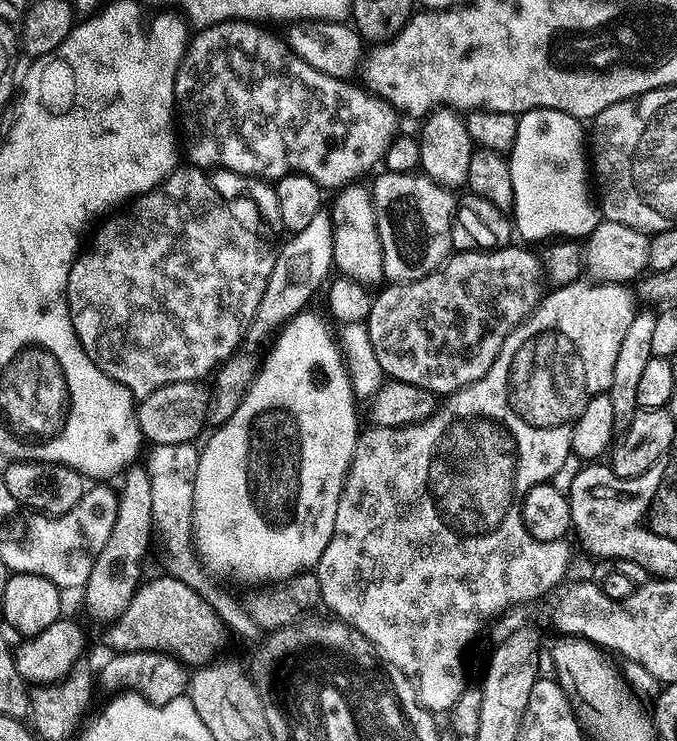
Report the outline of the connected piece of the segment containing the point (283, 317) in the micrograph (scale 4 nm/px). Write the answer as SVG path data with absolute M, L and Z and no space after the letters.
M321 208L305 229L293 233L273 257L270 278L258 304L258 310L246 333L247 339L260 340L272 330L277 331L288 320L303 311L316 288L329 279L333 271L333 230L335 225L329 209Z

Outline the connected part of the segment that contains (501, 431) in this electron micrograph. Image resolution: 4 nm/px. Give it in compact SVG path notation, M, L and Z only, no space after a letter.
M577 282L574 284L562 284L551 289L552 293L545 295L539 301L536 307L520 324L502 342L501 349L498 350L497 357L494 362L486 370L484 377L480 377L472 384L467 384L465 388L459 388L457 392L452 393L451 396L443 397L442 403L437 407L435 412L428 415L427 420L421 421L420 424L407 424L404 428L378 428L375 426L368 426L368 429L361 431L356 438L356 445L354 446L354 454L352 461L348 467L348 473L344 479L344 489L338 498L338 514L334 518L334 534L330 538L330 542L326 546L326 550L322 550L322 558L316 563L315 573L318 582L322 586L322 598L324 599L323 607L329 608L332 611L331 615L335 619L349 624L354 630L361 632L364 637L369 640L372 645L376 647L376 652L386 664L393 664L398 666L398 670L402 670L402 674L406 674L415 683L416 692L420 695L420 703L433 714L447 714L451 712L454 702L458 702L458 698L462 698L464 689L469 687L470 680L464 677L464 651L471 646L476 640L476 635L491 622L495 616L503 614L507 608L516 608L519 604L528 604L531 600L536 600L539 596L547 594L551 588L559 589L561 587L560 579L568 572L568 563L572 560L572 552L568 549L569 541L567 539L555 540L554 542L542 542L535 540L530 534L530 530L526 530L524 525L523 506L526 494L536 484L546 484L551 481L552 476L557 473L559 466L565 461L566 456L572 454L572 427L577 418L582 414L582 410L586 410L586 402L590 402L590 398L597 394L603 393L614 378L614 362L618 358L618 350L622 346L622 338L626 334L626 326L630 326L634 315L634 307L632 308L632 300L634 296L625 285L622 284L601 284L595 282Z

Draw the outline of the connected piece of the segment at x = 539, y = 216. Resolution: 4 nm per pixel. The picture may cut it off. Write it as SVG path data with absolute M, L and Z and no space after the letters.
M535 108L529 112L521 112L518 117L518 134L514 138L514 146L507 157L510 166L510 182L514 186L514 198L510 205L510 216L514 221L514 232L517 237L524 240L544 240L551 241L553 238L587 238L602 221L602 213L594 203L594 196L588 193L590 188L590 160L586 155L586 128L581 121L575 120L570 114L562 110L550 110L549 108Z

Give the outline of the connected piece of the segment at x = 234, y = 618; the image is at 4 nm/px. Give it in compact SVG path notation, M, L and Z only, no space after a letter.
M195 443L153 444L144 461L151 486L151 518L157 543L161 544L166 556L165 573L190 586L201 595L210 608L218 614L225 627L246 640L261 641L264 629L252 618L247 607L228 590L222 588L207 569L200 563L191 539L193 516L193 486L200 461L199 447Z

